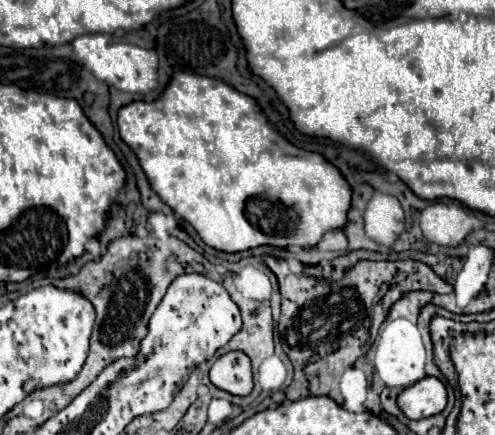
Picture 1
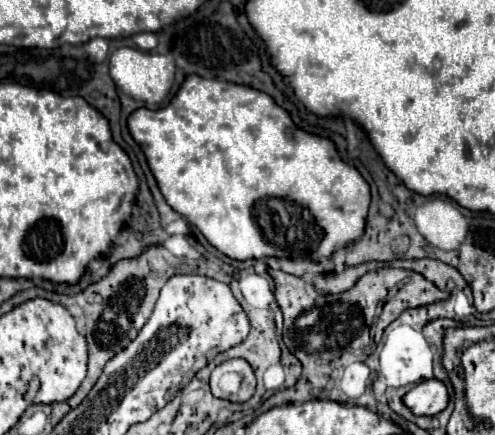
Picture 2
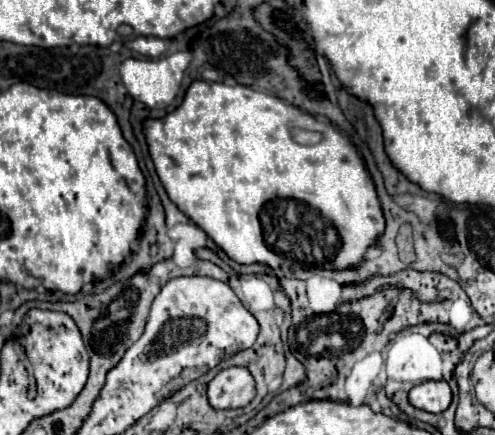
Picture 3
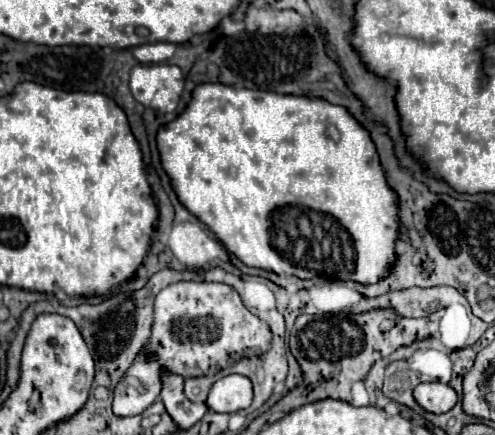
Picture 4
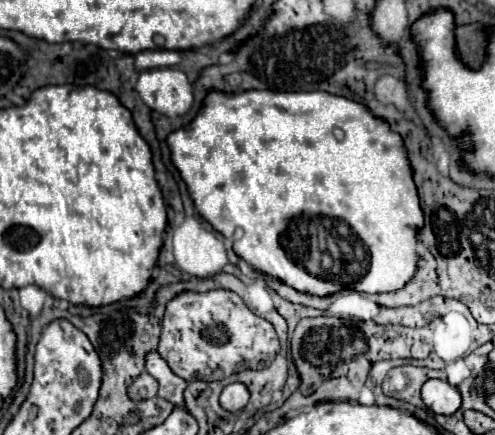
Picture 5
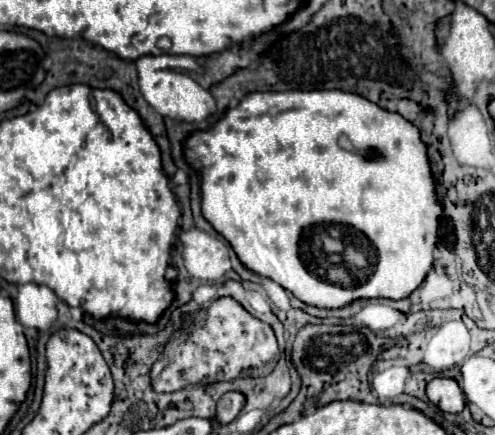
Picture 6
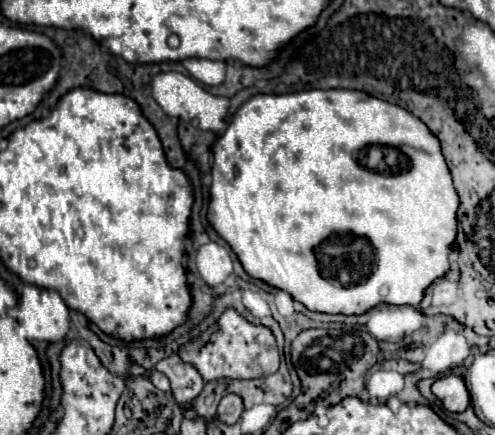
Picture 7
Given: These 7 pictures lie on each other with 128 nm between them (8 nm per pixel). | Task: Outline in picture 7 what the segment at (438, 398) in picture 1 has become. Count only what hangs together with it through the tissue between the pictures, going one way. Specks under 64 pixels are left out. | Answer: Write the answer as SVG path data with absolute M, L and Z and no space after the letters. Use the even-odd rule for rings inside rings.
M456 374L438 378L432 384L432 392L436 394L436 398L442 400L444 408L450 412L464 412L470 404L470 394L464 384L464 378L456 376Z

